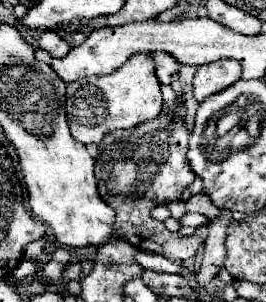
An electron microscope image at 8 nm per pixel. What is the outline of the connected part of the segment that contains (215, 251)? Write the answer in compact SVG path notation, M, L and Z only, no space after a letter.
M223 208L221 214L211 222L209 236L205 240L205 252L203 252L201 270L197 272L197 282L201 286L205 286L205 282L209 282L213 276L217 276L217 272L223 266L223 260L227 256L227 252L225 252L225 236L227 236L227 228L229 228L231 220L233 220L233 212L227 212Z

